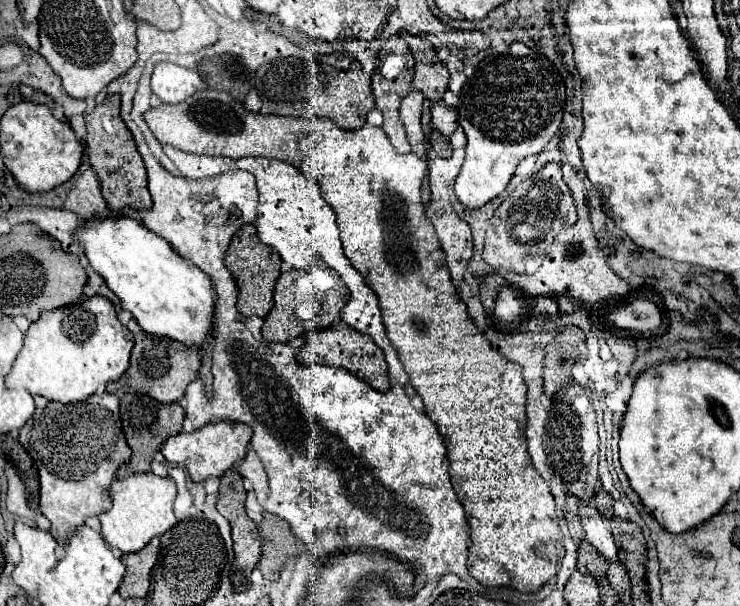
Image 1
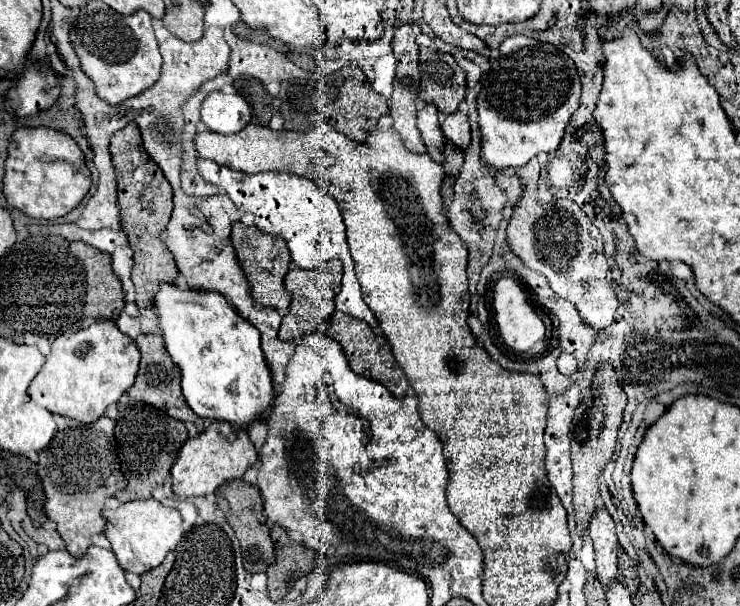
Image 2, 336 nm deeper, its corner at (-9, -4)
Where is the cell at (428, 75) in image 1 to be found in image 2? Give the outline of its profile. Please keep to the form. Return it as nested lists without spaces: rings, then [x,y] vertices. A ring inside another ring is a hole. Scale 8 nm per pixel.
[[[421,47],[419,69],[419,99],[433,103],[445,115],[455,113],[465,97],[465,71],[459,67],[453,55]]]

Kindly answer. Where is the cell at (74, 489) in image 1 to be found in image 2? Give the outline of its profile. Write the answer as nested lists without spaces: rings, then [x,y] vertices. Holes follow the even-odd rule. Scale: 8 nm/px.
[[[101,417],[91,425],[57,431],[51,443],[39,453],[39,477],[47,497],[45,513],[57,523],[57,531],[73,557],[83,557],[91,547],[91,535],[105,531],[105,519],[101,517],[103,503],[127,485],[115,453],[113,427],[113,419]]]

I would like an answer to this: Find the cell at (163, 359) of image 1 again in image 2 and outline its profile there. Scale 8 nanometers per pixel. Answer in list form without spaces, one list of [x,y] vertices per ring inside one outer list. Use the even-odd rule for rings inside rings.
[[[139,335],[135,339],[137,349],[141,353],[141,363],[139,363],[139,371],[137,371],[137,379],[135,385],[127,391],[127,395],[133,401],[143,401],[149,403],[161,411],[165,411],[169,417],[175,417],[183,423],[193,423],[197,429],[203,429],[203,419],[197,417],[189,405],[185,403],[183,395],[181,395],[181,373],[179,367],[171,361],[169,353],[165,351],[165,343],[161,335]]]

